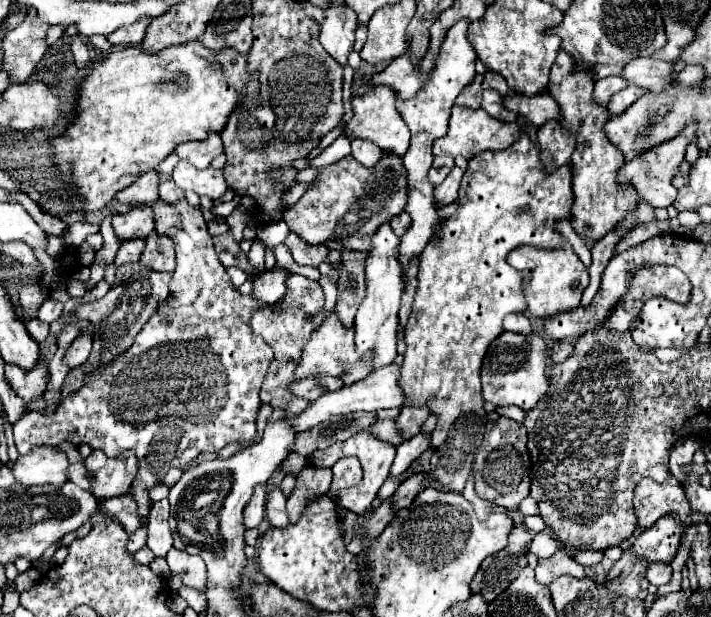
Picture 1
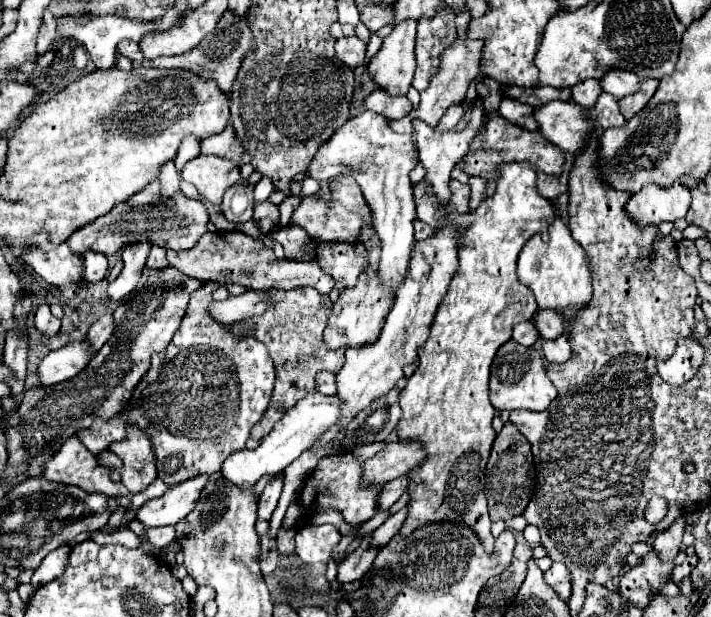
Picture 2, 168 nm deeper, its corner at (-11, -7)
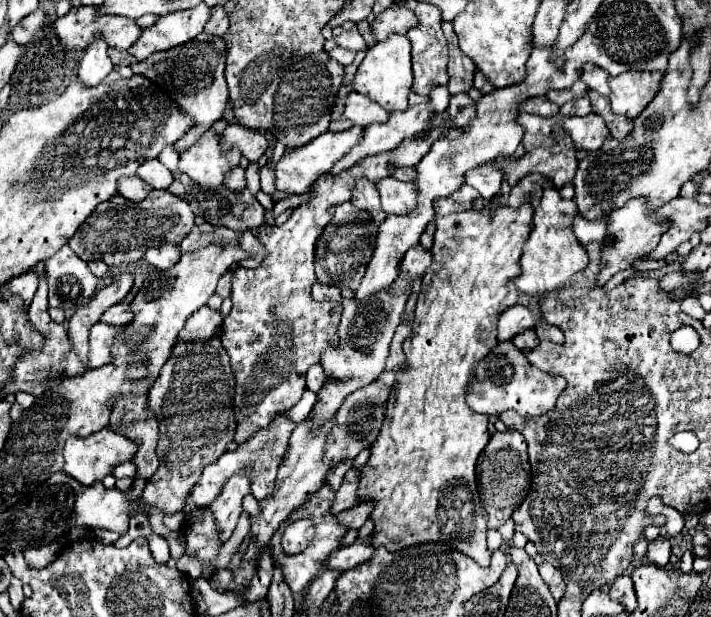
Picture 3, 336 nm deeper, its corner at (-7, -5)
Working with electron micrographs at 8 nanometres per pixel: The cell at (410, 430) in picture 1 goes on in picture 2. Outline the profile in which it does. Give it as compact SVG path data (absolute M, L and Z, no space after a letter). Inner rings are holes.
M393 442L363 464L363 478L367 478L367 482L387 484L393 478L407 474L419 462L423 462L423 450L415 446L415 442L405 444Z

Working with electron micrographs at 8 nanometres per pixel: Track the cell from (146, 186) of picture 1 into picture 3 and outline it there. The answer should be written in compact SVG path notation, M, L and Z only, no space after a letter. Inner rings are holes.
M129 176L129 178L119 178L119 184L117 184L117 192L127 198L127 200L133 200L133 202L141 202L147 198L147 194L151 192L153 188L141 180L139 176Z

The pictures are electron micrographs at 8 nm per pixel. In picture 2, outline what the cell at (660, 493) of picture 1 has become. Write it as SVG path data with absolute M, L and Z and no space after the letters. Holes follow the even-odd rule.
M673 522L663 534L655 536L653 538L653 548L657 552L659 558L663 558L665 562L667 560L673 560L679 552L679 546L681 546L681 540L683 540L683 532L685 532L685 526L681 522Z

